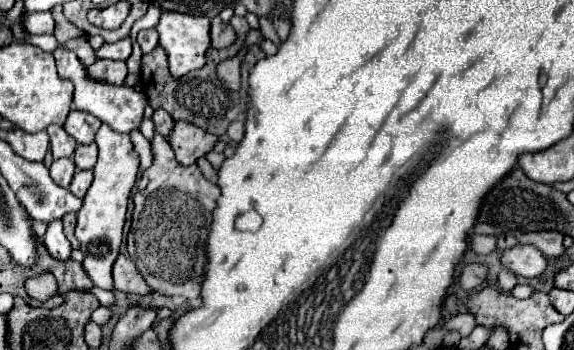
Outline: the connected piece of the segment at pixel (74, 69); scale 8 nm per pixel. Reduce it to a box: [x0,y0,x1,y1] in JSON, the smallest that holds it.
[53,49,145,133]

